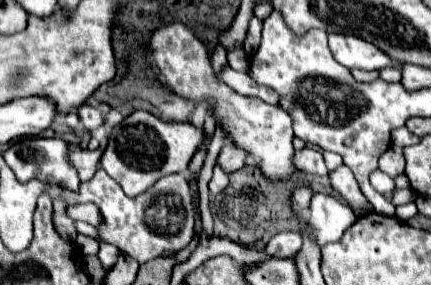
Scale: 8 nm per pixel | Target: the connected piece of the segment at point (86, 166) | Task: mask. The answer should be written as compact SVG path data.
M108 137L100 143L98 149L94 149L94 151L74 151L72 155L70 155L70 161L74 163L74 167L78 169L78 175L80 175L80 181L86 181L86 179L92 179L92 175L94 175L94 171L96 171L96 167L98 167L98 159L100 159L100 155L102 155L102 151L105 150Z

